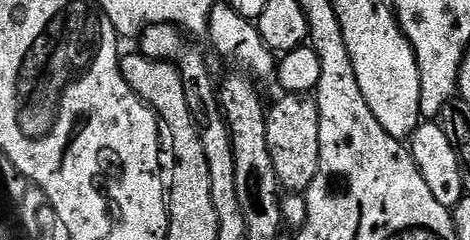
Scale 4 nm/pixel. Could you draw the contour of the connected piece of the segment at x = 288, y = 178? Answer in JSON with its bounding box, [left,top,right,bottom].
[267,95,320,193]

